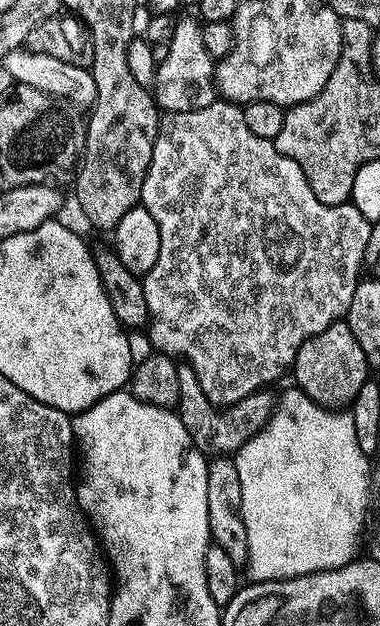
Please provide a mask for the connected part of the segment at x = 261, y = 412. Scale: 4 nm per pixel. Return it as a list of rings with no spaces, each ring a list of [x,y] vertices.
[[[177,363],[177,387],[181,389],[177,415],[179,421],[189,430],[189,438],[199,447],[200,452],[211,458],[227,458],[239,452],[249,438],[253,438],[267,425],[275,413],[277,396],[271,390],[260,390],[241,398],[241,402],[220,410],[205,398],[205,390],[201,390],[201,382],[197,382],[197,374],[191,363]]]

